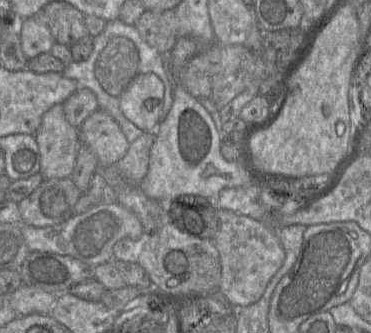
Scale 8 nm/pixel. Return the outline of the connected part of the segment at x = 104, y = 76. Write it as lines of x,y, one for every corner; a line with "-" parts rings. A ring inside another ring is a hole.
113,37
100,52
94,74
101,87
119,98
138,73
139,55
134,43
125,37

